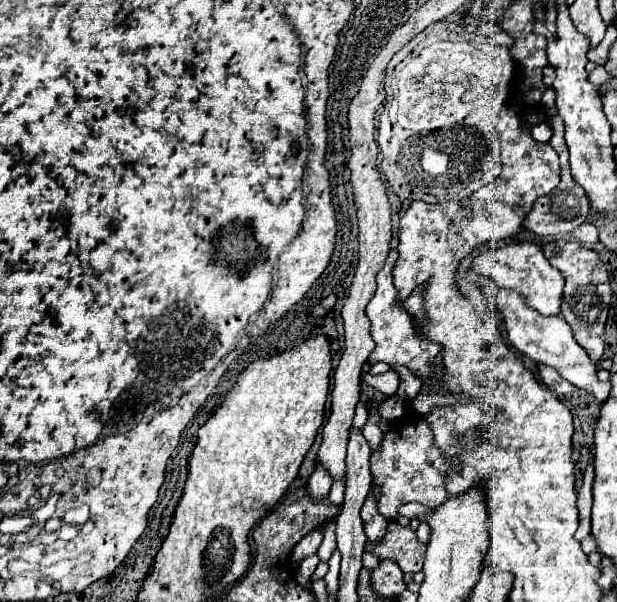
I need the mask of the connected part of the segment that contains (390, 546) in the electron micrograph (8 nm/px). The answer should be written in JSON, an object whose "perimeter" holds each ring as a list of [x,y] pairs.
{"perimeter":[[[390,522],[386,536],[376,544],[368,544],[368,552],[382,552],[384,560],[394,560],[404,572],[420,572],[426,546],[418,542],[410,526],[404,528],[398,522]]]}

